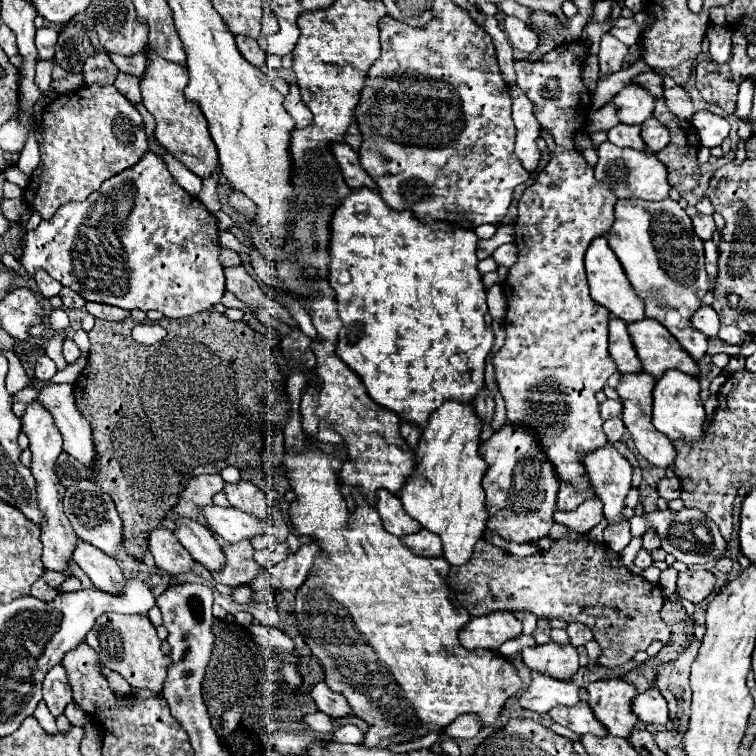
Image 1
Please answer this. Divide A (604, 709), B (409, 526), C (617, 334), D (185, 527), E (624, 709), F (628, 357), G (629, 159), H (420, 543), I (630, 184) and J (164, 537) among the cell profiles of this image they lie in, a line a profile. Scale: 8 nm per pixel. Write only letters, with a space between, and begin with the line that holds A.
A E
B
C F
D
G I
H
J

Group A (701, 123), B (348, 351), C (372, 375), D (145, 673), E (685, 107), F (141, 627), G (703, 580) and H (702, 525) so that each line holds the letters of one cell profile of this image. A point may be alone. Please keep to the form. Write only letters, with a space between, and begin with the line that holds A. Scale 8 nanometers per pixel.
A
B C
D F
E
G
H

